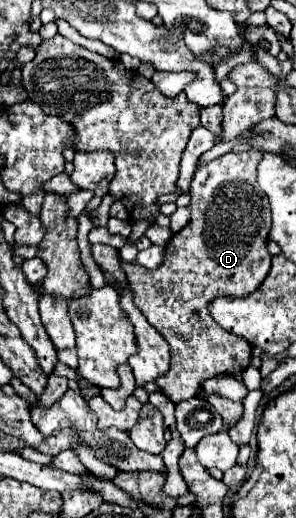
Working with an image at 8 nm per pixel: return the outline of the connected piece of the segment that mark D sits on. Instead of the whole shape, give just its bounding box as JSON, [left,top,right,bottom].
[120,150,272,404]

